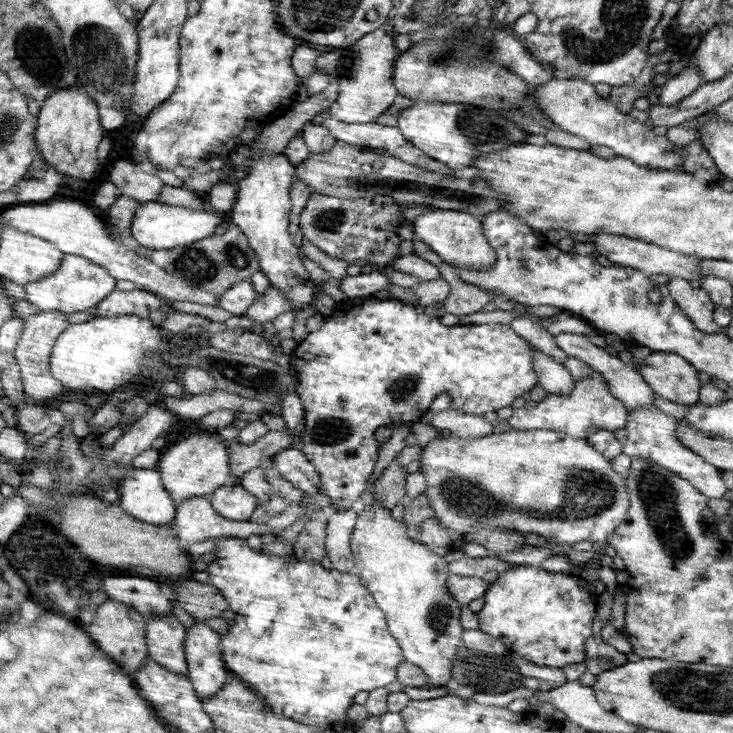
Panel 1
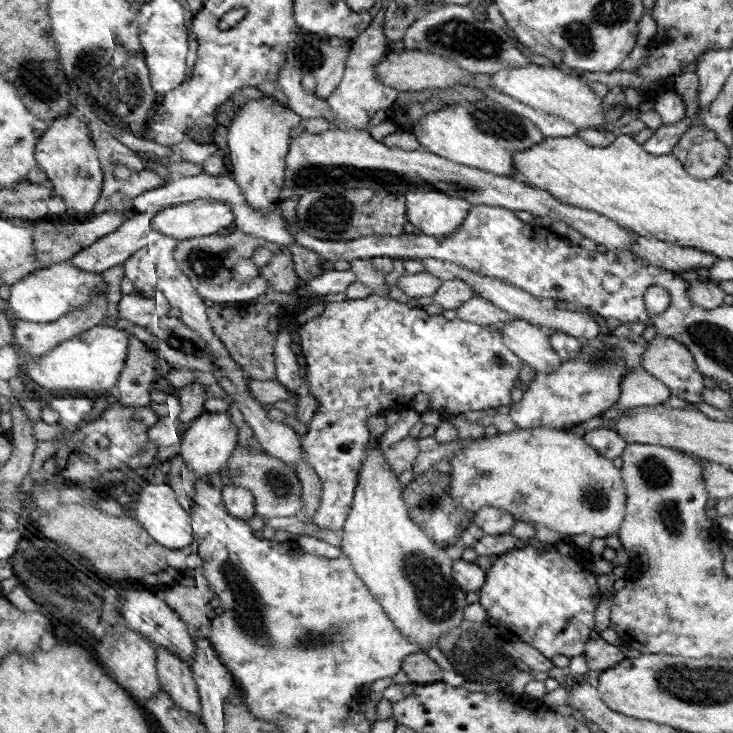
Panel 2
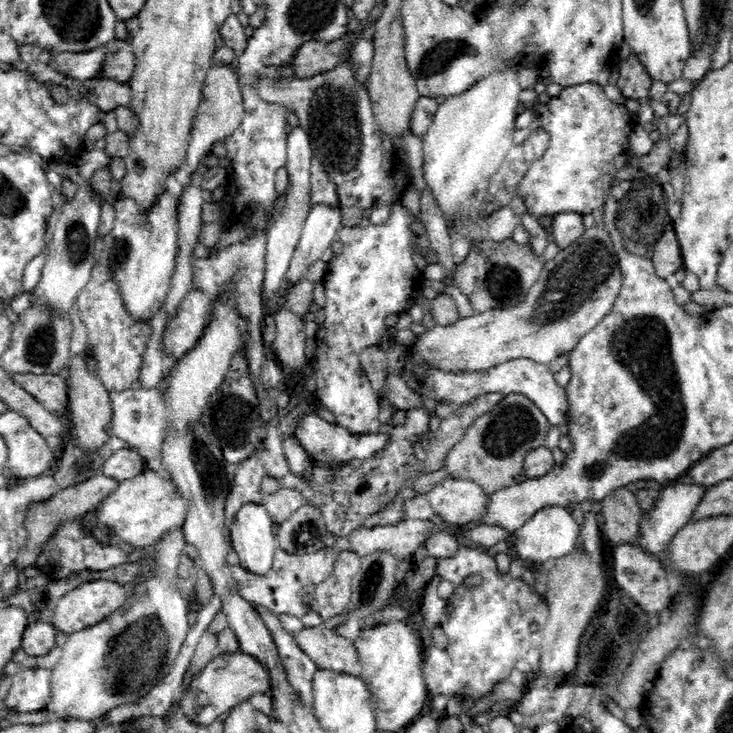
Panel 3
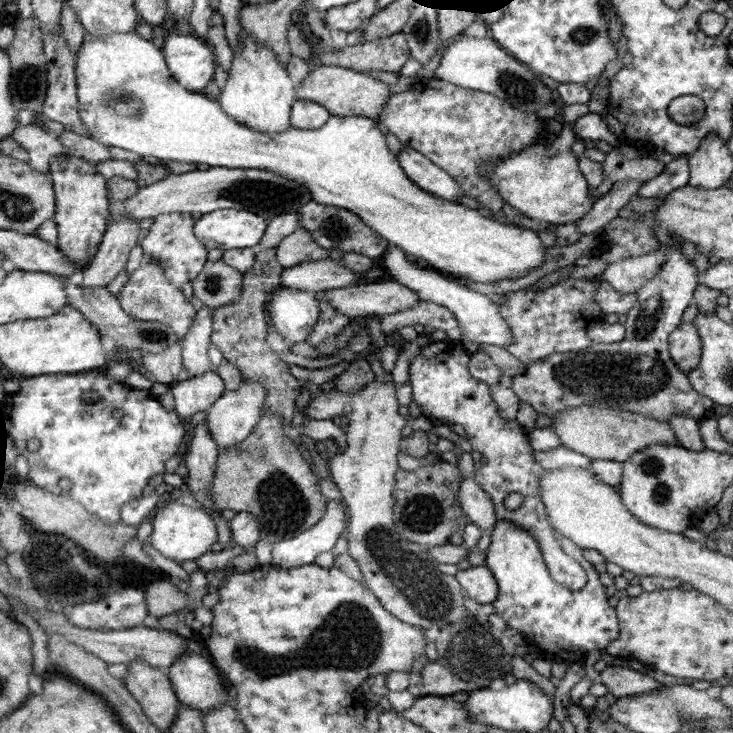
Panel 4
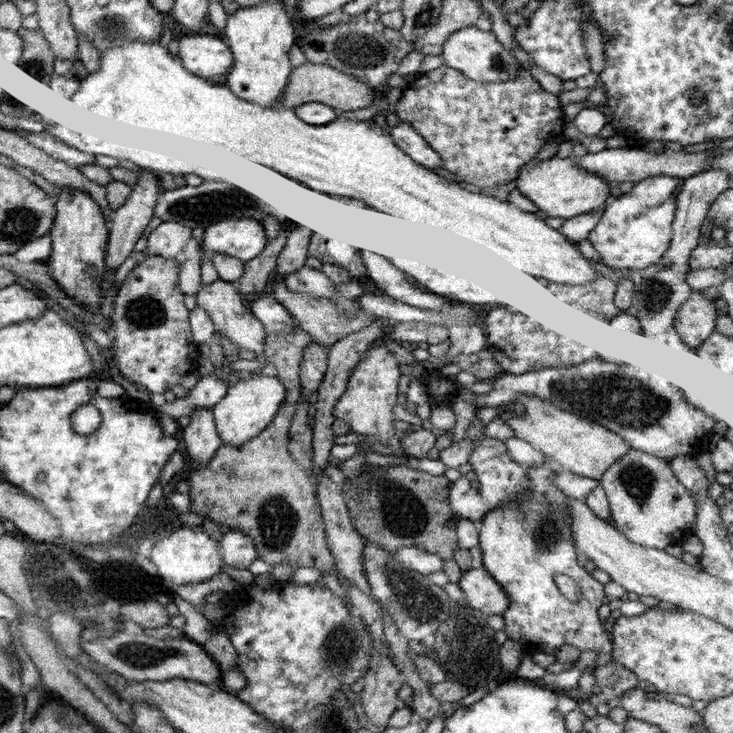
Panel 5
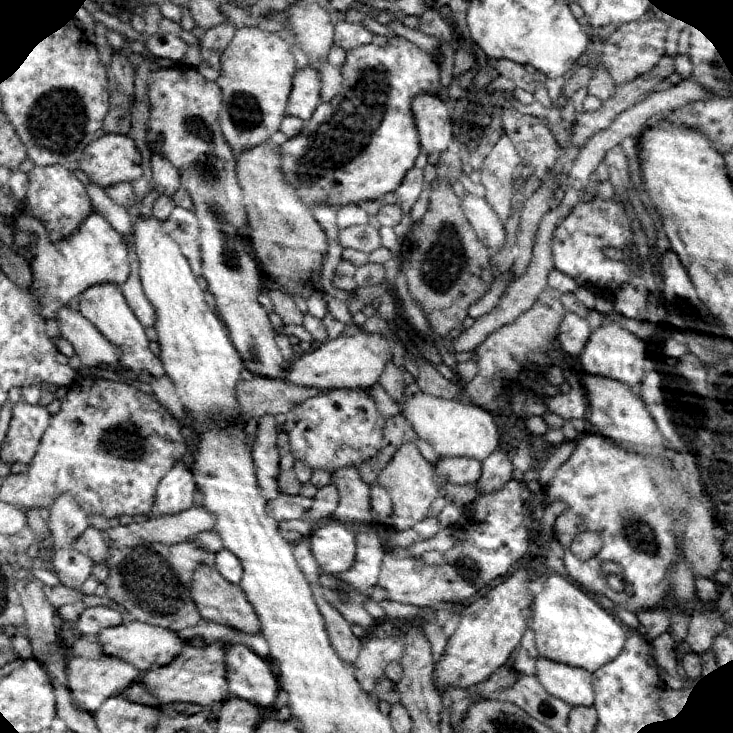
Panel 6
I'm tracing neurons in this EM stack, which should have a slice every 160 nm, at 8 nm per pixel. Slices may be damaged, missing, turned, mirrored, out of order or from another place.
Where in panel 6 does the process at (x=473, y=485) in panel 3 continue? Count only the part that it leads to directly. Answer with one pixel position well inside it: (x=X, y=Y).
(x=452, y=427)

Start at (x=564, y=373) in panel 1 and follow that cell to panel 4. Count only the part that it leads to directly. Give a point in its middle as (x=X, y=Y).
(x=480, y=318)

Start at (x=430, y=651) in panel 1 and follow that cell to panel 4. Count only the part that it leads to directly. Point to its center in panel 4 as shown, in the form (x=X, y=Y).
(x=411, y=586)

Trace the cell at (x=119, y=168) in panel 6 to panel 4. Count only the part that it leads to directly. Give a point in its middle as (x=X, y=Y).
(x=685, y=346)

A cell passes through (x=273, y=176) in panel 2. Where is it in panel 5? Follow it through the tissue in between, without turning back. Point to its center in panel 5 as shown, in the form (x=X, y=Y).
(x=260, y=37)

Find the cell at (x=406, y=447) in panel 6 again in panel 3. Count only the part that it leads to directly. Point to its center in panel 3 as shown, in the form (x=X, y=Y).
(x=302, y=532)

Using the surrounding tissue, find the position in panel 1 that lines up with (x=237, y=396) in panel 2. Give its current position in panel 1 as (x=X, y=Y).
(x=239, y=406)

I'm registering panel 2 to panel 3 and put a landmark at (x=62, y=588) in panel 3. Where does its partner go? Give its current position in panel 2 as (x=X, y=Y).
(x=192, y=22)

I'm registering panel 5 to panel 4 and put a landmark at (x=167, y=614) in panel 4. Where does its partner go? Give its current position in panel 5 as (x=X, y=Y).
(x=161, y=626)

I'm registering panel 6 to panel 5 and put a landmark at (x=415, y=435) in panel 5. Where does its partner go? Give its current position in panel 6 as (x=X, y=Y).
(x=378, y=286)

